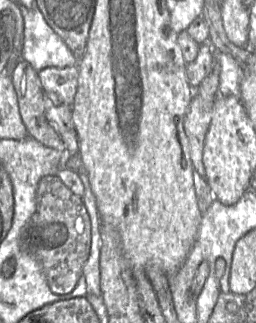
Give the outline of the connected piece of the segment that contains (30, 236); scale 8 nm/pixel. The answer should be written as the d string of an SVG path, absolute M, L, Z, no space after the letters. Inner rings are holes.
M57 175L40 179L36 191L37 209L22 232L21 248L39 262L50 290L58 295L70 293L82 274L91 246L91 221L82 197L74 194Z

